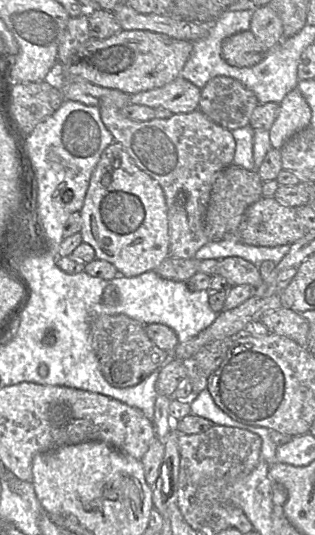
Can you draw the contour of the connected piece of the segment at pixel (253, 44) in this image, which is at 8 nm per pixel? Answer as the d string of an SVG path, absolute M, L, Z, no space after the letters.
M250 30L235 33L222 43L223 58L236 67L251 67L258 64L267 51Z

